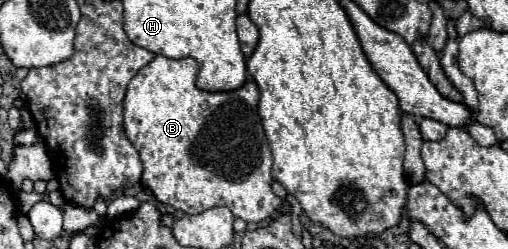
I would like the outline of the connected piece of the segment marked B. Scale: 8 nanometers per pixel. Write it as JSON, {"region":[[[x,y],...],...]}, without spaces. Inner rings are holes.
{"region":[[[155,55],[155,59],[141,71],[137,71],[137,75],[127,85],[123,101],[123,129],[143,161],[141,183],[153,191],[159,203],[171,205],[177,211],[197,215],[211,207],[223,205],[229,207],[235,217],[241,217],[247,223],[259,223],[271,217],[281,205],[281,199],[271,191],[273,159],[261,119],[257,115],[259,89],[249,79],[235,91],[207,93],[197,89],[195,85],[197,71],[199,63],[191,57],[169,59],[163,55]]]}

